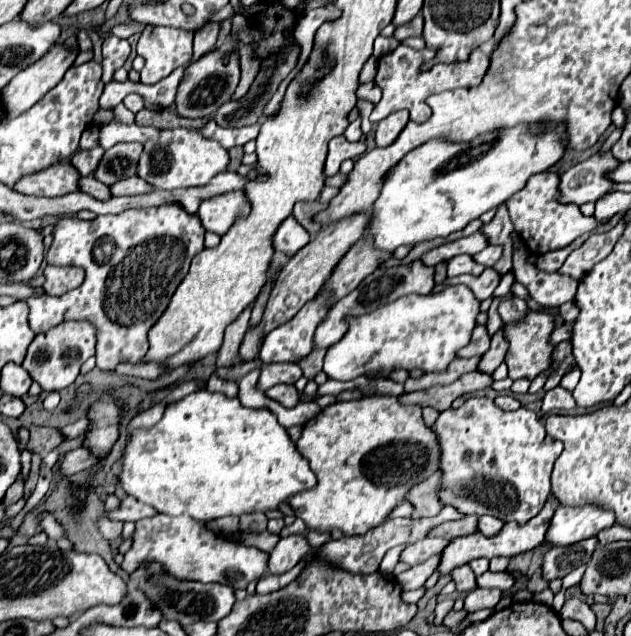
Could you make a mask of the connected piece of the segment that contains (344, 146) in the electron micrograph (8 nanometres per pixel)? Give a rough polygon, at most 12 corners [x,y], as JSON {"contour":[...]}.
{"contour":[[343,135],[329,143],[325,175],[339,173],[345,159],[365,153],[365,143],[349,143]]}

